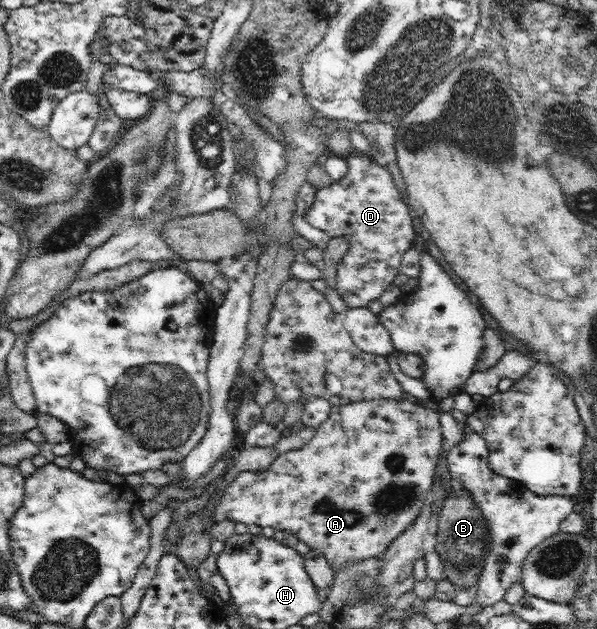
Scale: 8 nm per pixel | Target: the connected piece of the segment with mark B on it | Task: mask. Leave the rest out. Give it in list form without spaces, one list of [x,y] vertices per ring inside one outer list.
[[[461,487],[459,492],[452,489],[452,495],[446,498],[444,507],[440,510],[435,550],[442,559],[445,578],[456,587],[477,586],[482,569],[485,567],[485,558],[488,556],[492,539],[487,517],[482,512],[482,508],[472,499],[470,492]]]

